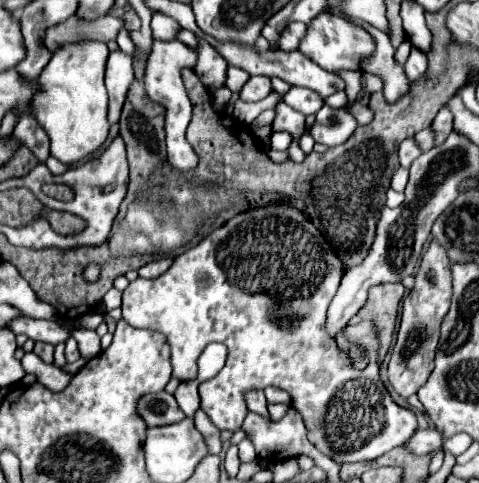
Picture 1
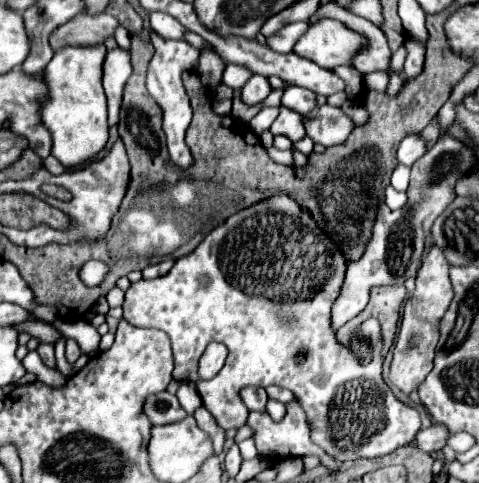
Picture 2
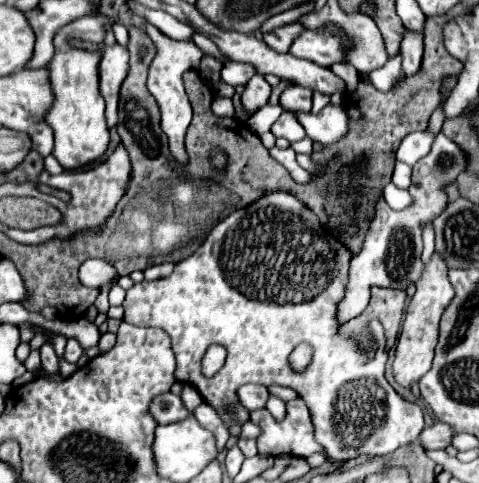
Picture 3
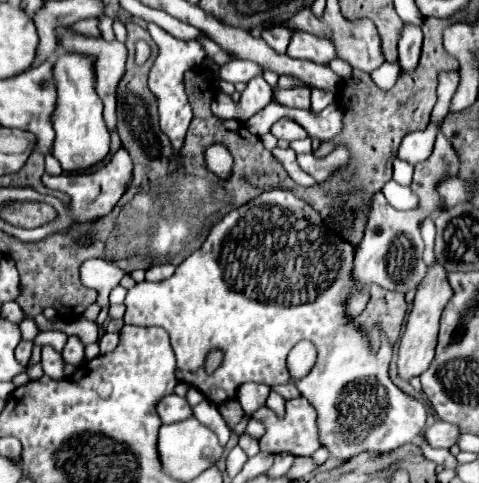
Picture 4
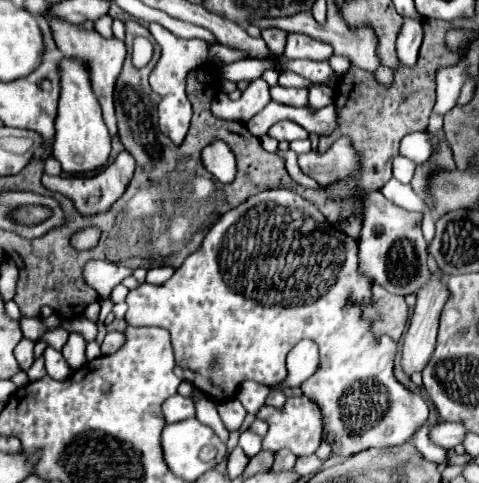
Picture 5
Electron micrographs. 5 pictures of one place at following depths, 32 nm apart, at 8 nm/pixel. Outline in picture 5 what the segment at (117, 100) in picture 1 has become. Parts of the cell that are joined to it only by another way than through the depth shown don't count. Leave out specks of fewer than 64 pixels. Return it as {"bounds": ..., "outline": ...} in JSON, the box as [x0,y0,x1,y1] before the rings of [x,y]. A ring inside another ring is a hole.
{"bounds":[50,20,126,134],"outline":[[[50,20],[52,24],[52,32],[54,32],[54,40],[56,40],[56,46],[60,48],[62,56],[66,58],[78,58],[78,60],[86,60],[88,68],[90,68],[90,80],[92,80],[92,90],[96,92],[100,104],[102,104],[102,112],[104,112],[104,122],[110,130],[110,134],[116,134],[116,114],[114,114],[114,86],[116,86],[116,80],[122,72],[122,66],[124,66],[124,58],[126,58],[126,46],[124,42],[112,38],[112,40],[106,40],[102,38],[98,32],[86,32],[82,30],[80,26],[76,24],[68,24],[64,20]]]}

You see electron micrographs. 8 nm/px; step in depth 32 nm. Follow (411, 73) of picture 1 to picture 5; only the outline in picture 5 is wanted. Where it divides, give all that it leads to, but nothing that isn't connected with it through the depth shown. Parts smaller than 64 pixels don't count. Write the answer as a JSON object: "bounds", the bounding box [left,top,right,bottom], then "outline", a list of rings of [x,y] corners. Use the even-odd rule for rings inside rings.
{"bounds":[396,20,422,68],"outline":[[[404,20],[398,40],[396,40],[396,52],[402,66],[412,68],[416,64],[420,44],[422,44],[422,24],[414,20]]]}

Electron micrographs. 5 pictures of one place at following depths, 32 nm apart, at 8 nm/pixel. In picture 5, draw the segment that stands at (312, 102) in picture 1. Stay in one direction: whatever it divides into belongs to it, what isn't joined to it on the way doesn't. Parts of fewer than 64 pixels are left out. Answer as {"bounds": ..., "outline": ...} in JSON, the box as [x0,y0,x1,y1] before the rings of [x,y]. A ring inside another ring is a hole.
{"bounds":[270,88,308,106],"outline":[[[270,88],[272,100],[286,104],[286,106],[308,106],[308,88]]]}

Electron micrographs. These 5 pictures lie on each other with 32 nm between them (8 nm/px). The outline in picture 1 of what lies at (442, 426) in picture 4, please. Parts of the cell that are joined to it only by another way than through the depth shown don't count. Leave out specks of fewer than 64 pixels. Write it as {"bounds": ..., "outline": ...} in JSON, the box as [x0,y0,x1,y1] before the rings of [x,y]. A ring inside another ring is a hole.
{"bounds":[122,204,442,464],"outline":[[[280,204],[276,208],[256,208],[254,212],[246,212],[246,214],[240,214],[240,216],[234,216],[232,220],[228,220],[224,226],[214,230],[210,236],[206,236],[198,246],[178,254],[174,258],[174,264],[162,274],[158,276],[156,280],[146,280],[146,278],[138,277],[134,282],[128,284],[128,288],[123,291],[122,296],[122,318],[134,326],[134,328],[150,328],[150,330],[156,330],[160,334],[166,336],[168,344],[170,344],[170,360],[172,360],[172,368],[174,368],[174,376],[178,380],[194,380],[196,374],[198,374],[198,366],[196,366],[196,360],[198,356],[202,354],[202,350],[206,348],[208,342],[222,342],[226,348],[228,348],[228,358],[226,358],[226,366],[216,374],[216,378],[212,380],[206,380],[200,384],[200,410],[206,412],[206,416],[210,418],[210,422],[220,428],[220,430],[230,430],[230,432],[236,432],[244,420],[244,416],[248,414],[248,408],[246,408],[246,392],[250,390],[264,390],[266,386],[278,386],[282,390],[286,390],[290,394],[290,404],[294,410],[300,412],[304,424],[306,424],[306,430],[308,430],[308,440],[312,440],[312,444],[322,452],[326,454],[328,458],[332,458],[334,462],[338,464],[348,464],[348,462],[364,462],[364,460],[374,460],[382,454],[386,454],[388,450],[392,448],[398,448],[402,446],[412,434],[412,438],[404,444],[404,448],[414,454],[414,456],[424,456],[424,454],[430,454],[430,452],[436,452],[442,448],[442,436],[440,432],[436,432],[436,428],[426,428],[426,430],[416,430],[416,414],[406,410],[406,408],[400,408],[398,404],[392,402],[388,390],[384,388],[382,380],[380,380],[380,366],[378,362],[372,358],[368,362],[368,366],[364,370],[356,370],[350,366],[348,358],[344,358],[336,346],[336,342],[332,338],[326,336],[324,332],[324,316],[326,316],[326,308],[332,300],[332,296],[336,294],[336,288],[340,284],[340,278],[342,278],[344,270],[340,268],[340,260],[336,260],[336,254],[334,250],[330,248],[330,244],[324,240],[324,236],[314,228],[314,224],[302,214],[302,212],[296,212],[294,208],[288,208],[288,204]]]}

